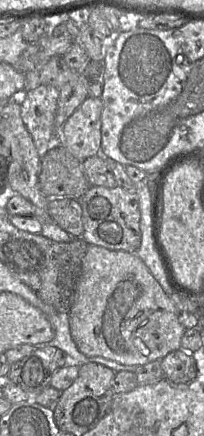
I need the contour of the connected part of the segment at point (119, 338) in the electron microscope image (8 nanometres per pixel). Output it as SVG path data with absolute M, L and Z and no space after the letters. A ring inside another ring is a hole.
M88 245L69 310L71 337L78 350L87 357L103 357L123 365L144 365L161 360L181 348L185 327L178 321L176 307L147 266L136 255Z

